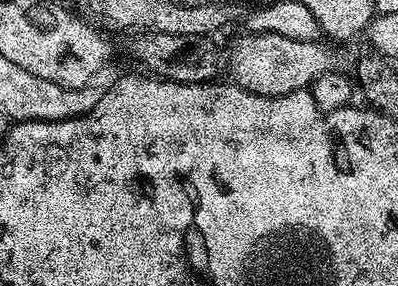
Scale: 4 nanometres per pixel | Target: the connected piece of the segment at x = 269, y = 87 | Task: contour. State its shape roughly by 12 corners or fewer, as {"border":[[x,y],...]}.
{"border":[[242,33],[233,82],[257,95],[309,88],[339,66],[322,41]]}

